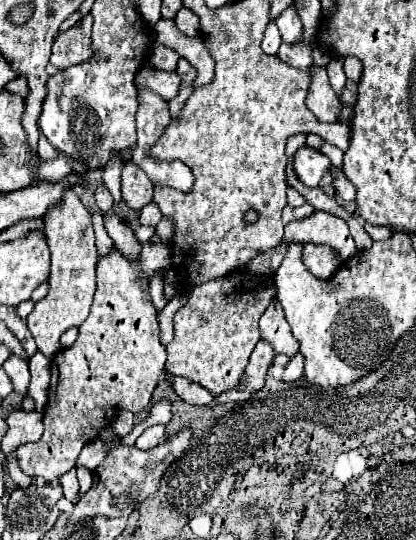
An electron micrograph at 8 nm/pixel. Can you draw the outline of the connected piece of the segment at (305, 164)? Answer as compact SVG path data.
M303 146L303 148L299 148L299 152L295 152L295 160L293 160L295 176L299 178L299 182L303 182L309 188L319 184L321 176L327 174L329 166L331 166L329 158L325 154L321 154L319 150Z

